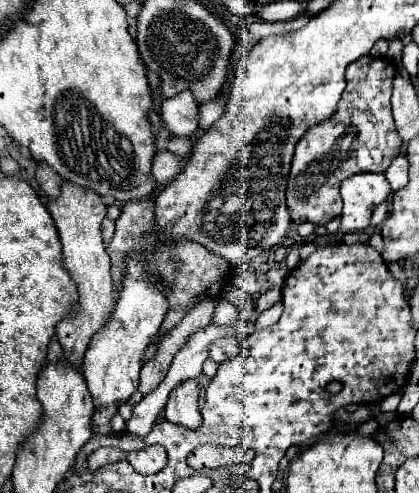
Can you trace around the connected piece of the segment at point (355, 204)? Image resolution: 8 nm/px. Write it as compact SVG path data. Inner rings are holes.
M356 173L342 181L340 193L344 199L340 231L333 237L317 237L318 247L341 243L343 235L362 232L370 225L370 215L376 205L380 205L390 195L390 183L382 173Z

